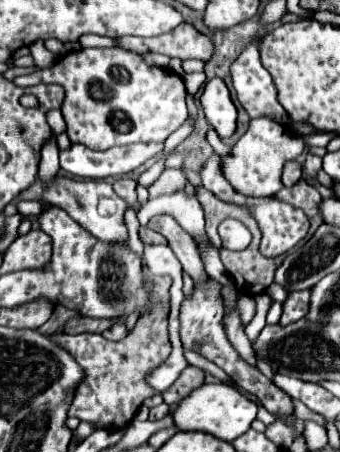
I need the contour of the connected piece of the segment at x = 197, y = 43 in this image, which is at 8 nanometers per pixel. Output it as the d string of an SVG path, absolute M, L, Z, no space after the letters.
M180 23L170 33L158 35L158 37L120 37L120 47L136 53L164 53L168 57L180 57L180 59L202 59L208 61L212 57L212 41L198 33L190 23Z

